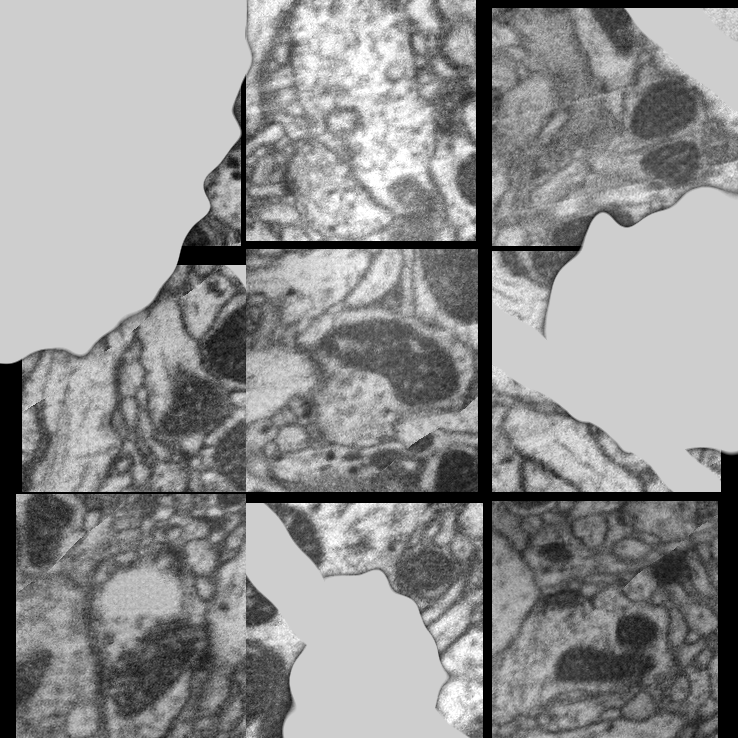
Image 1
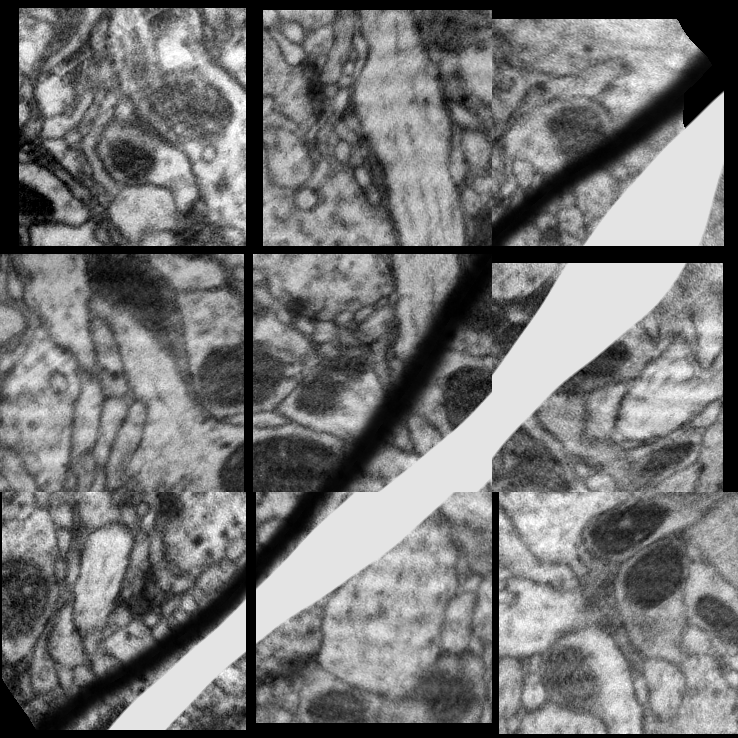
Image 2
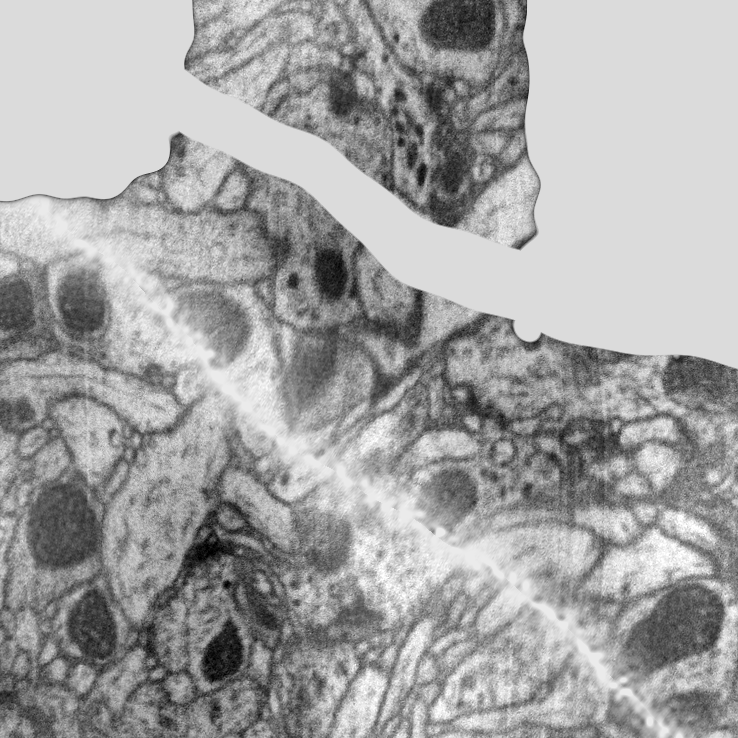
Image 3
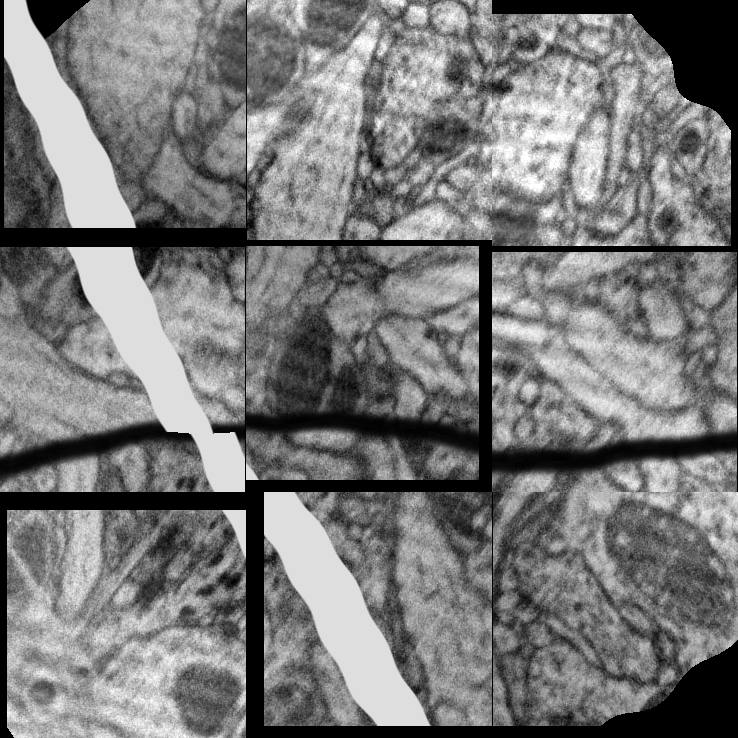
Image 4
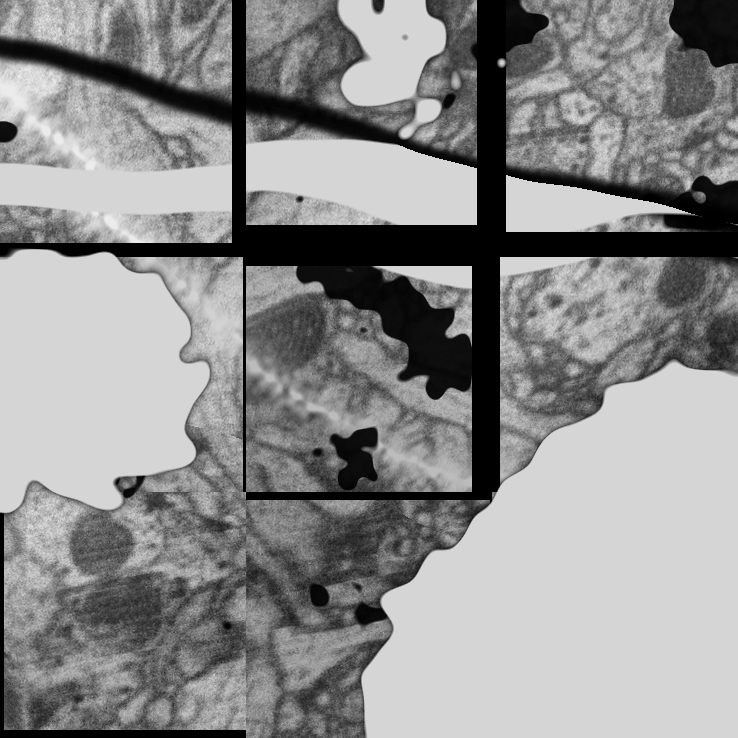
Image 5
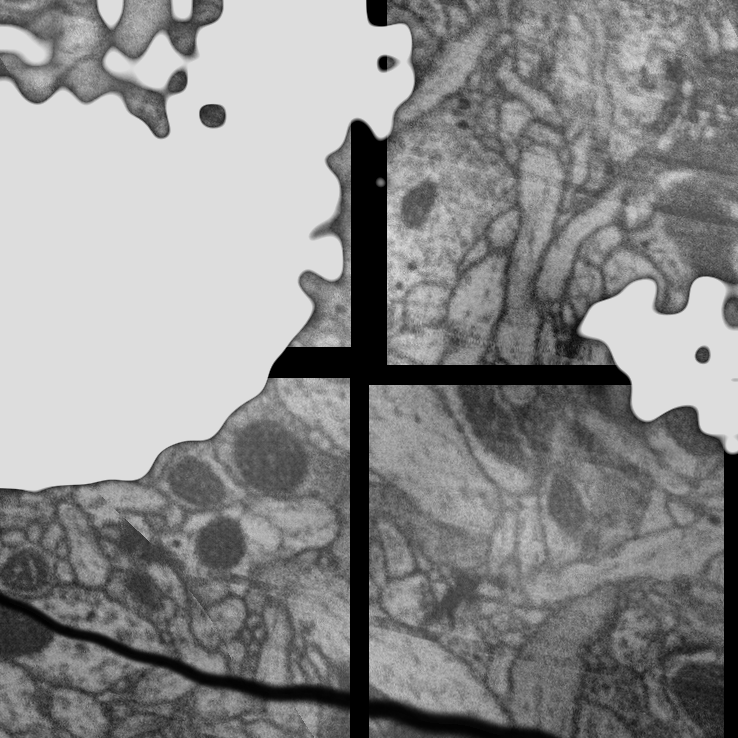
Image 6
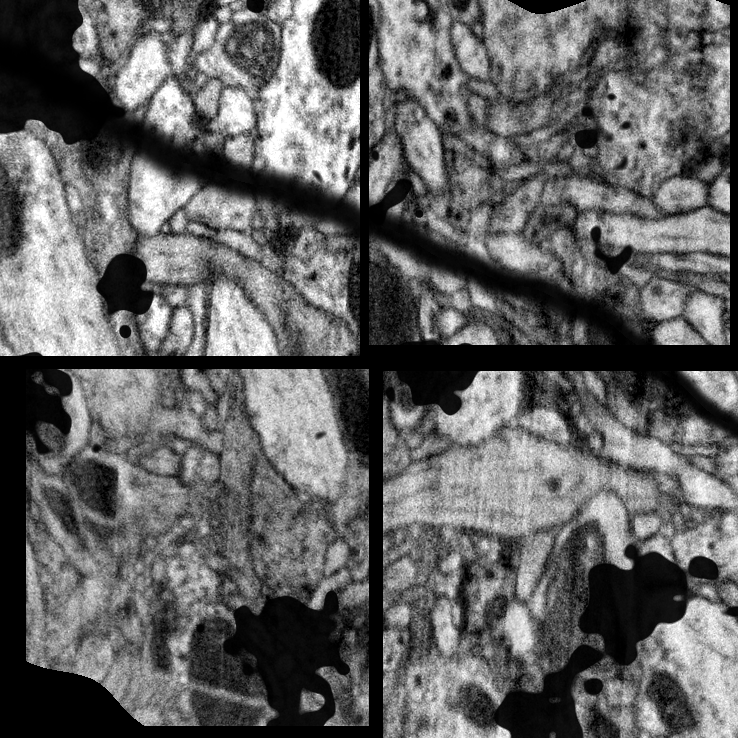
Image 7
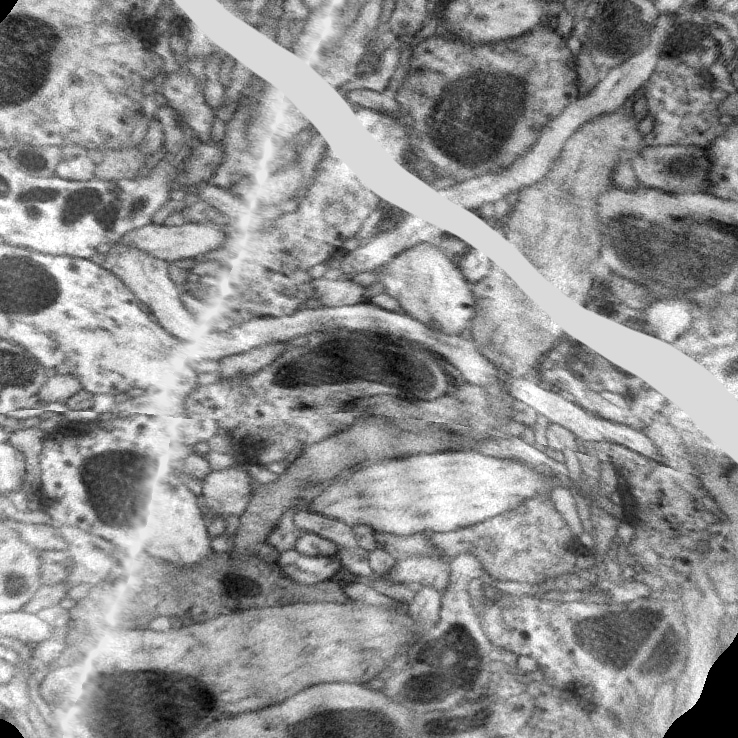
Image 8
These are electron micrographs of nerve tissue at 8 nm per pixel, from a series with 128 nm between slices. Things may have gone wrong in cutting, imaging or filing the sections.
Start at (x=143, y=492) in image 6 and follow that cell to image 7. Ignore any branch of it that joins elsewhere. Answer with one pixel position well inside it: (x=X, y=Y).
(x=149, y=64)

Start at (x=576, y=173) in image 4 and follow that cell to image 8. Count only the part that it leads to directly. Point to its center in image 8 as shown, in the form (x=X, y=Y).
(x=184, y=240)

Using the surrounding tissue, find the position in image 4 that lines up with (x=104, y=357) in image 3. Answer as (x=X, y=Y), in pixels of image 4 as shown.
(x=179, y=223)

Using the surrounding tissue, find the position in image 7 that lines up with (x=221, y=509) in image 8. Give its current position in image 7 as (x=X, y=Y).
(x=197, y=216)

